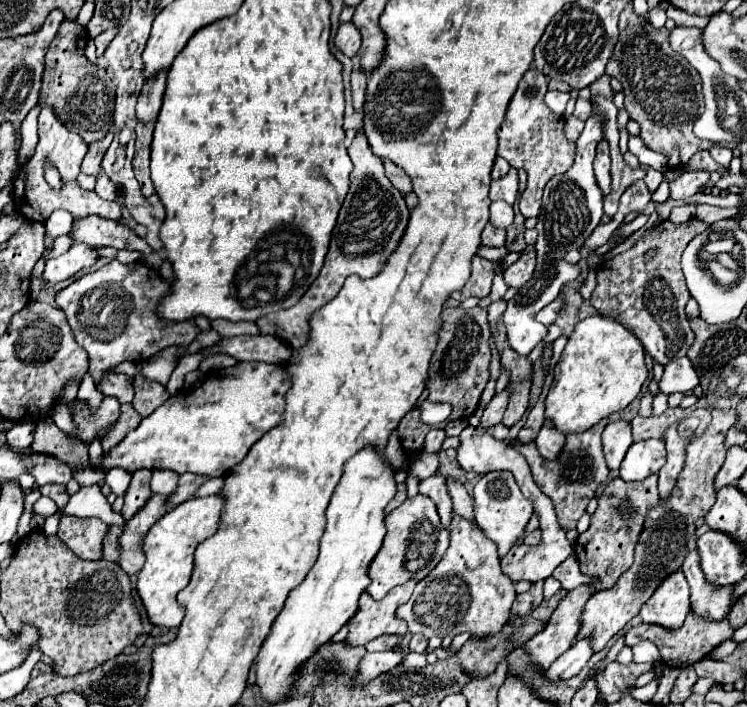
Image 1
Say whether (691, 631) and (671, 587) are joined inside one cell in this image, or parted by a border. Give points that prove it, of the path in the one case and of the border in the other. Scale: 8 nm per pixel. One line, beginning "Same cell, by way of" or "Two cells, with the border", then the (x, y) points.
Two cells, with the border (643, 623), (660, 625), (669, 631), (676, 631), (680, 629), (680, 626), (683, 626), (687, 615), (691, 611)

